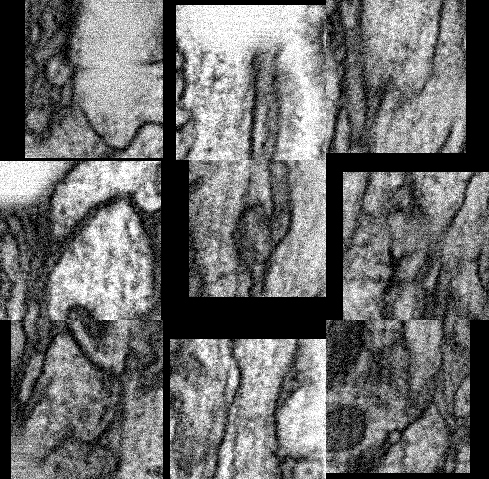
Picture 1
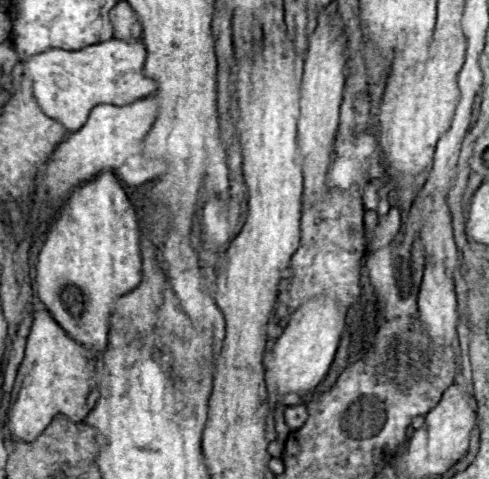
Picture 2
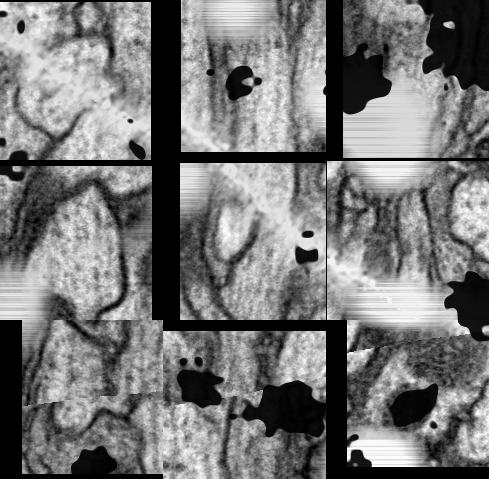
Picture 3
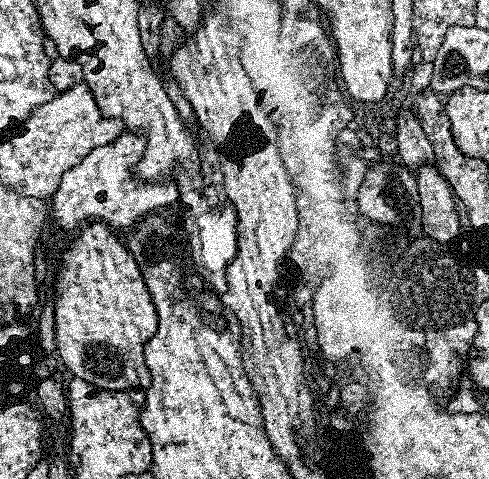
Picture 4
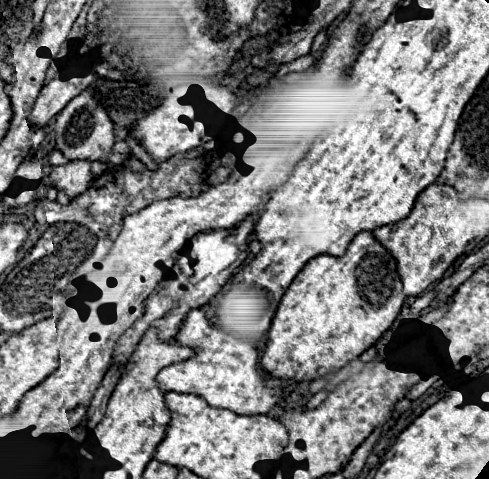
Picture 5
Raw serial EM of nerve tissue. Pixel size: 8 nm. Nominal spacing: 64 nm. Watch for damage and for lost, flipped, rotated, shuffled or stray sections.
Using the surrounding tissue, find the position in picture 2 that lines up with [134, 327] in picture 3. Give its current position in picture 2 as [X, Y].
[117, 324]

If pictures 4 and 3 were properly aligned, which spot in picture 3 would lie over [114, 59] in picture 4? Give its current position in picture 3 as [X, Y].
[144, 16]

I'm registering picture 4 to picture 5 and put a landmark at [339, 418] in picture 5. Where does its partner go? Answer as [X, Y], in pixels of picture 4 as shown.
[9, 250]

